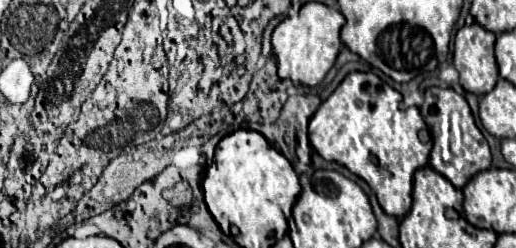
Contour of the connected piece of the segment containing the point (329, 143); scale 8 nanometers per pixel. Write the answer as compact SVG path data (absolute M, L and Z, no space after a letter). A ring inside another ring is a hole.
M355 71L349 73L339 87L331 93L329 99L321 103L321 107L315 111L315 115L309 119L309 141L314 151L319 153L327 161L337 161L339 165L345 165L351 173L359 175L367 181L367 185L377 195L379 205L387 215L393 217L405 217L411 207L411 191L413 191L413 173L419 167L425 167L429 163L429 153L433 143L423 141L421 133L425 133L427 125L419 113L417 107L405 107L403 95L389 87L383 79L379 79L375 73L363 73Z

